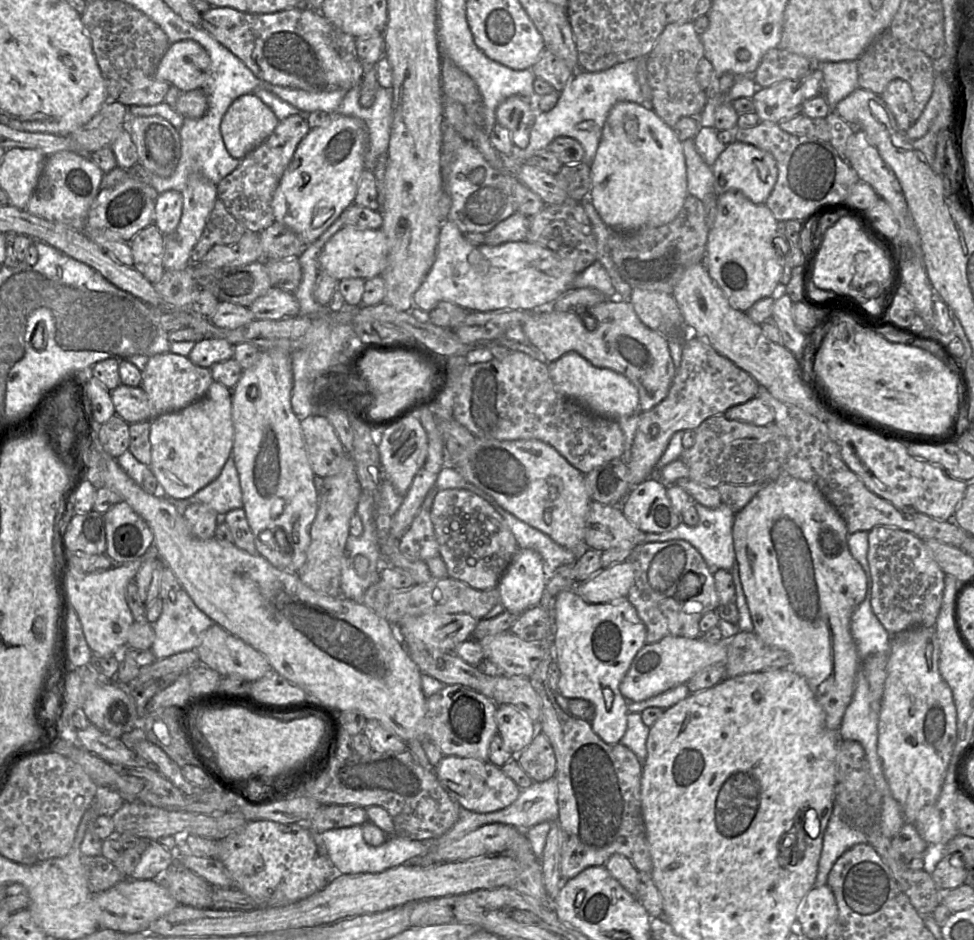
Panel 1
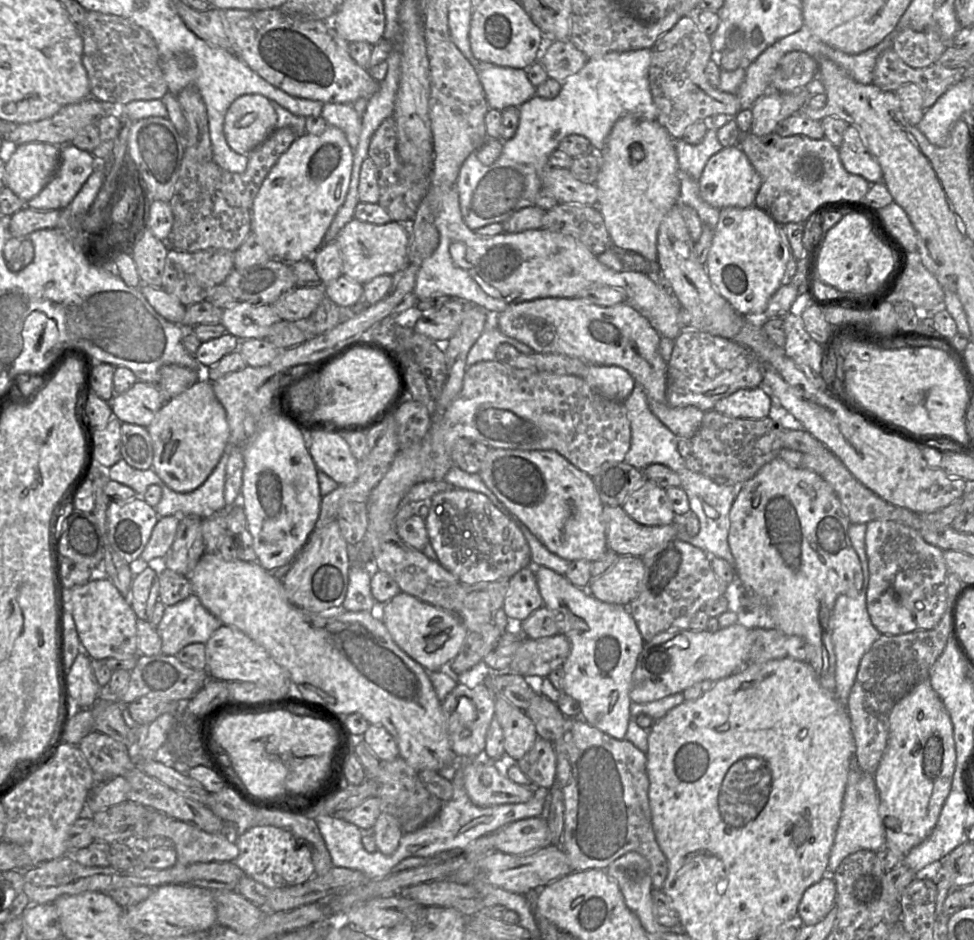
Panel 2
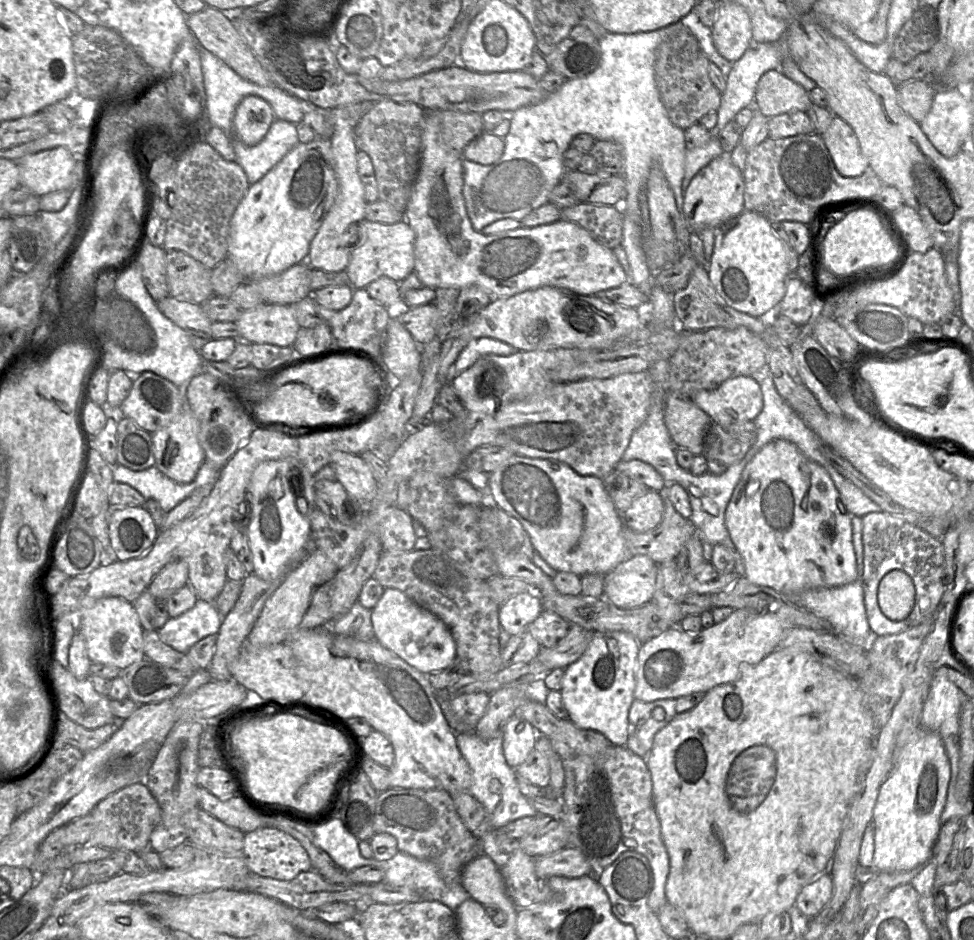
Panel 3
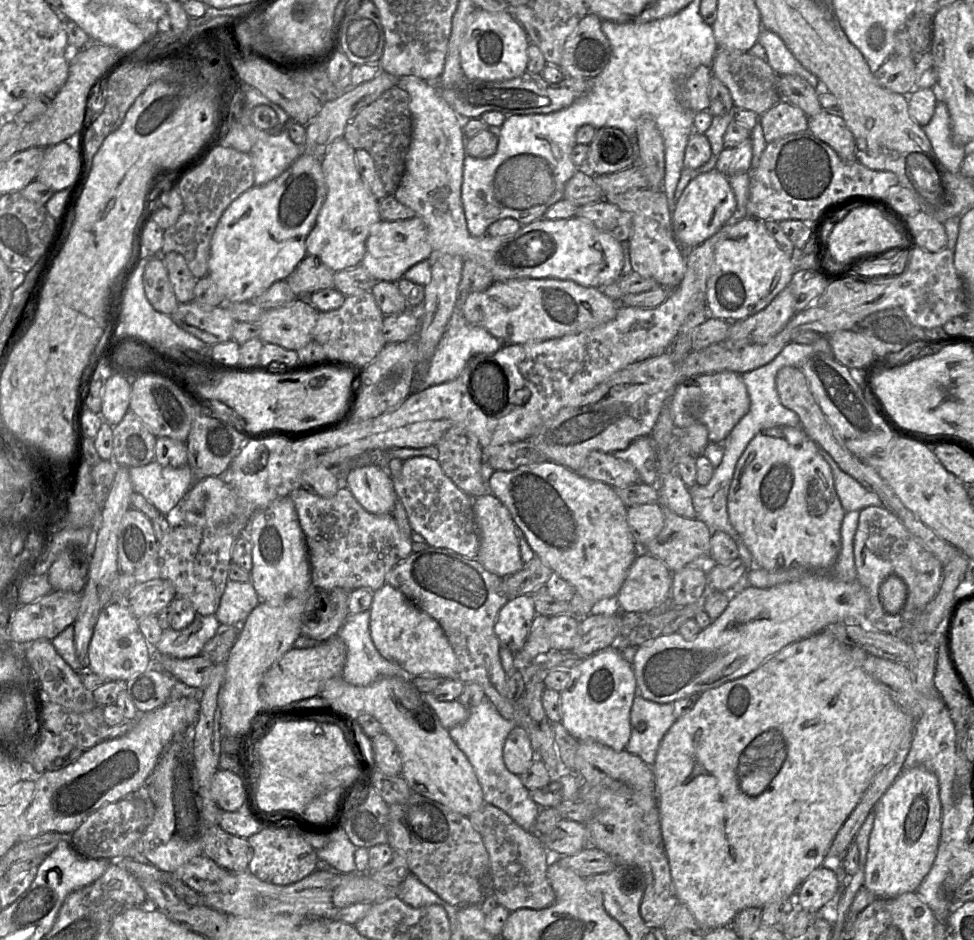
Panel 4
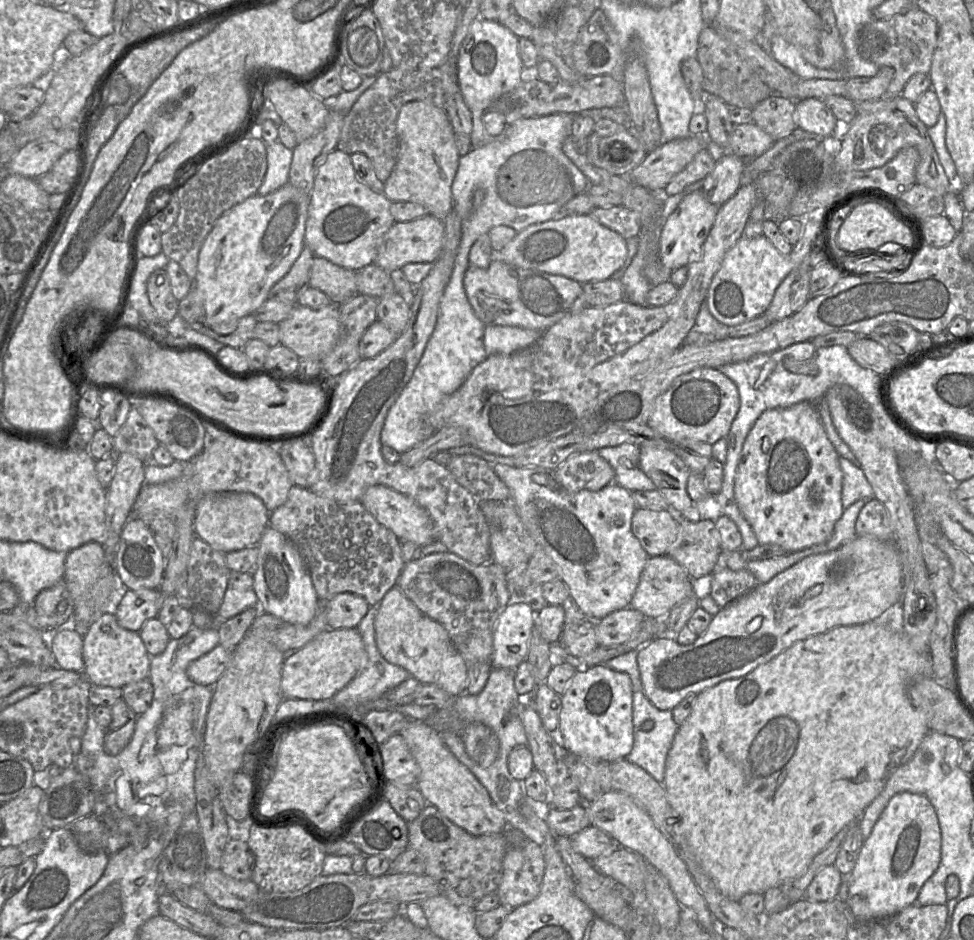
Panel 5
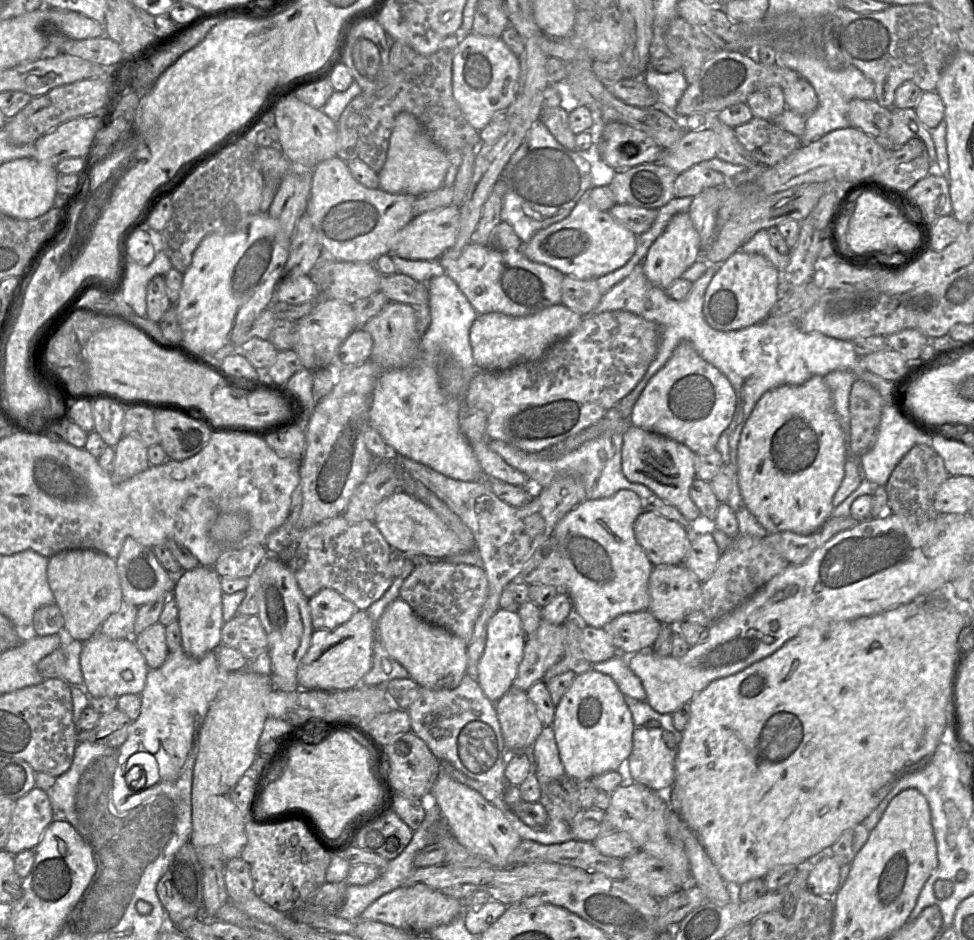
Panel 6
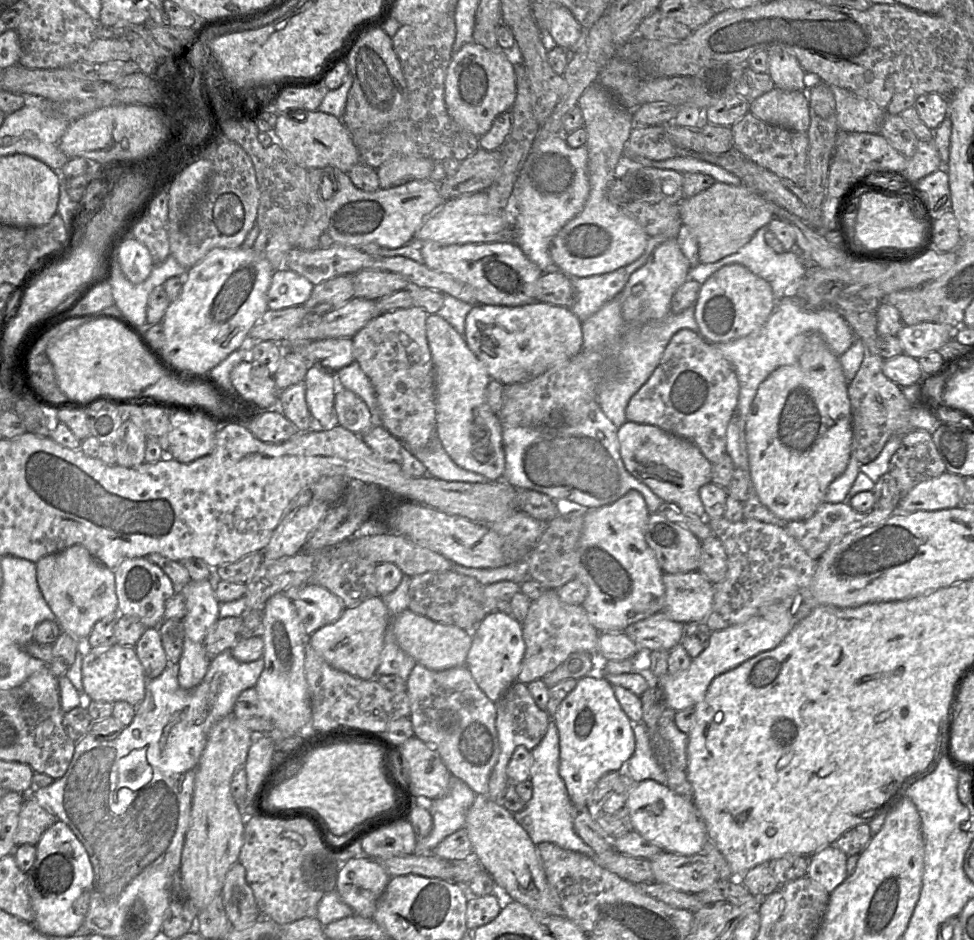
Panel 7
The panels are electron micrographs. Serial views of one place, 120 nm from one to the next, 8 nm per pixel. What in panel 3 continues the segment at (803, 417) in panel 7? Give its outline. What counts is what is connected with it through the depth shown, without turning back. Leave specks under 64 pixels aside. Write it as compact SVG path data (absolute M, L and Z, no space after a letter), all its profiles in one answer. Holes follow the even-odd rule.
M775 439L765 444L745 466L727 505L725 526L742 557L745 567L744 577L755 585L769 587L779 594L791 596L808 589L843 586L857 578L856 557L852 544L851 517L852 515L845 510L836 486L826 469L807 458L794 443L783 439Z

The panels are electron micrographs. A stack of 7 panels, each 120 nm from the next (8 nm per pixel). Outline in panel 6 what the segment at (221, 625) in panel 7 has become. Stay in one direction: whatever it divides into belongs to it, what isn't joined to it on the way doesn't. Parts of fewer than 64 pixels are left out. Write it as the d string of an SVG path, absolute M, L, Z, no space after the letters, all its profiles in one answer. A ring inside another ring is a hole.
M236 615L224 622L221 645L242 652L249 661L267 653L267 635L258 615Z

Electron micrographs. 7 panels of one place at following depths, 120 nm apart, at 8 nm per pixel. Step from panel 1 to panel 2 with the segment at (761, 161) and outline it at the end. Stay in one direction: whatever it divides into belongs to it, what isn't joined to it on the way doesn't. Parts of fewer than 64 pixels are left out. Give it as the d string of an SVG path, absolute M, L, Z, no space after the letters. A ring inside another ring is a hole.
M734 145L723 147L709 158L698 183L700 196L709 205L718 209L730 206L747 208L755 204L756 195L761 187L761 177L745 152Z

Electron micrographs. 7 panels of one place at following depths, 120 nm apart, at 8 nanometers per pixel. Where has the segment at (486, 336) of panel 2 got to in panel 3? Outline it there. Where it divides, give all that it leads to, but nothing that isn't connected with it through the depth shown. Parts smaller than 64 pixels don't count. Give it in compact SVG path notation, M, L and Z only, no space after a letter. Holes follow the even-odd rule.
M480 337L471 340L455 359L452 375L457 375L468 369L481 356L495 354L508 356L517 351L511 345L490 337Z

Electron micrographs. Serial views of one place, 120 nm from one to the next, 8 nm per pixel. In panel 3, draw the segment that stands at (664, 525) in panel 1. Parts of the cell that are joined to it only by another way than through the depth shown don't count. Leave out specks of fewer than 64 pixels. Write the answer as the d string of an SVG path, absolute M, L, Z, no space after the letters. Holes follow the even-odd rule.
M648 490L620 513L624 525L637 533L656 528L664 516L664 504L659 492Z

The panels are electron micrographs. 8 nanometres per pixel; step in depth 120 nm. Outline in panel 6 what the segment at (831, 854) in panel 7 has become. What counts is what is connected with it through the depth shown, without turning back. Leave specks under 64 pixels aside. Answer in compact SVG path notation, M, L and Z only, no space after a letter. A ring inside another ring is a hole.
M826 854L809 873L807 889L818 896L833 898L838 889L841 866L831 854Z

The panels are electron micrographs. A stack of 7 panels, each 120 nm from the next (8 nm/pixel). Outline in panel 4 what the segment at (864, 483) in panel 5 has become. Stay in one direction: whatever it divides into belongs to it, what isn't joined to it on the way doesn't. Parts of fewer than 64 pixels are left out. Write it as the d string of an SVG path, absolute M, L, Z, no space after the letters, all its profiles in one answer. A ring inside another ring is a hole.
M824 449L820 451L831 467L834 487L845 512L860 511L869 506L883 507L876 494L868 491L852 476L844 472Z

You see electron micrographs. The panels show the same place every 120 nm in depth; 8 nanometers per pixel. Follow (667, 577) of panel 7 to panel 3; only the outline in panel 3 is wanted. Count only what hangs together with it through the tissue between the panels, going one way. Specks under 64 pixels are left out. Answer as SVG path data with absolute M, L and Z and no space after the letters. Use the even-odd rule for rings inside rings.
M634 555L604 577L603 597L621 609L650 602L656 585L658 564L645 555Z

